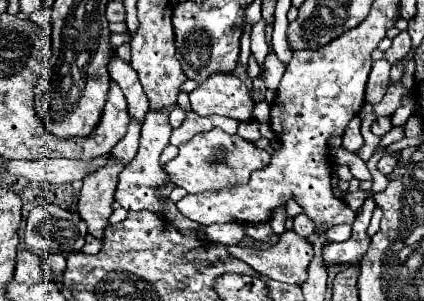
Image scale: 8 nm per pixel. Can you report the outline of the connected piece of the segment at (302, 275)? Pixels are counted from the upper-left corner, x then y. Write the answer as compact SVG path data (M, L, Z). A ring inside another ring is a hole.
M285 230L277 244L265 252L257 252L241 246L227 246L227 250L273 280L287 284L301 284L307 278L307 266L313 258L313 246L307 238L299 236L295 230Z

